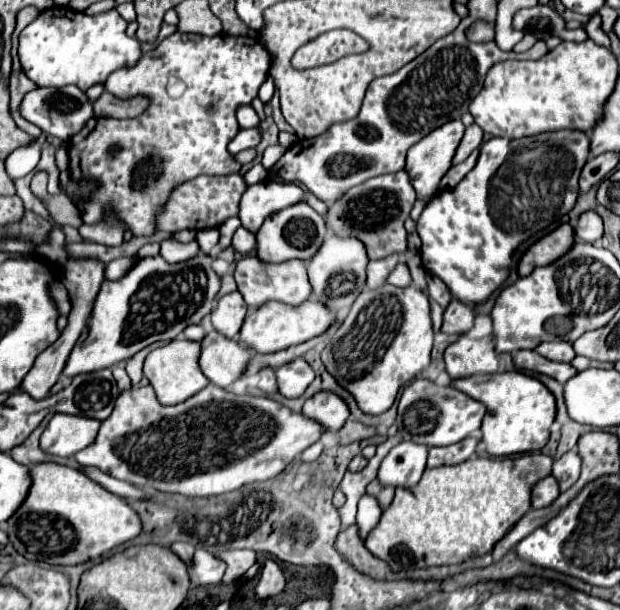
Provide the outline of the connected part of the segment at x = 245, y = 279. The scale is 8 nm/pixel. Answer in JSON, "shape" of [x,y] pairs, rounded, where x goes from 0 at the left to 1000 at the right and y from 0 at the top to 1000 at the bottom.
{"shape":[[[394,420],[384,433],[381,433],[381,466],[384,466],[384,479],[394,485],[397,498],[403,505],[419,505],[423,498],[435,495],[435,492],[448,492],[458,498],[471,498],[481,502],[487,498],[503,472],[494,452],[494,433],[484,426],[465,426],[465,430],[452,430],[452,433],[429,433],[419,430],[413,420]]]}

